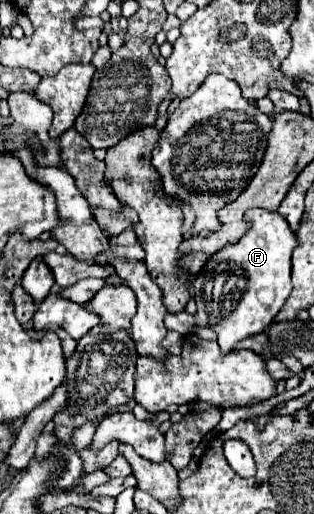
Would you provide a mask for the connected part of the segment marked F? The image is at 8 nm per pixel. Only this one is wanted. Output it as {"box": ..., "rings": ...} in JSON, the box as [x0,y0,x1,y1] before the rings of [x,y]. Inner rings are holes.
{"box":[166,208,298,354],"rings":[[[252,208],[246,212],[244,220],[250,222],[248,232],[238,242],[226,244],[212,256],[212,270],[206,266],[194,276],[192,286],[198,312],[194,316],[186,312],[166,316],[166,328],[180,334],[188,334],[190,326],[212,328],[218,334],[222,354],[232,352],[240,340],[264,332],[292,292],[290,256],[294,246],[298,246],[296,234],[278,212]],[[258,292],[266,292],[266,302]]]}

